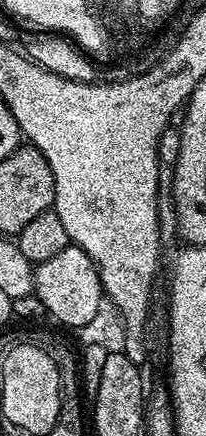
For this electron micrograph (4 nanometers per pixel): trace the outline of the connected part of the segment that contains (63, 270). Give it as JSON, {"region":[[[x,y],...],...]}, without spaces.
{"region":[[[69,244],[57,256],[34,267],[34,295],[45,304],[48,315],[63,326],[78,328],[89,324],[105,302],[99,269],[80,246]]]}

